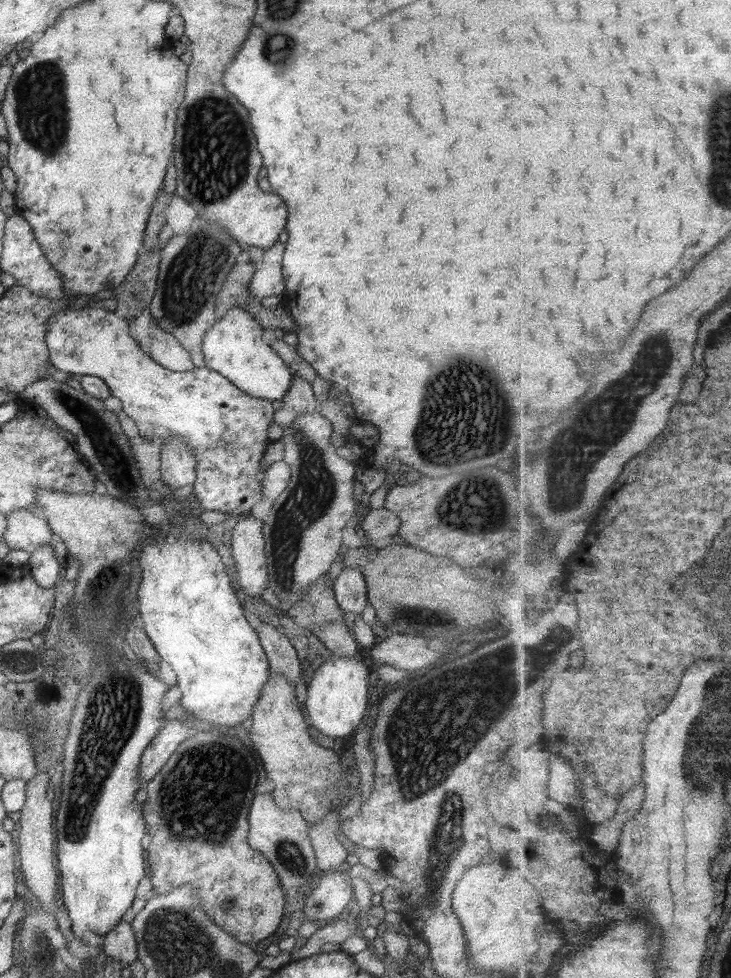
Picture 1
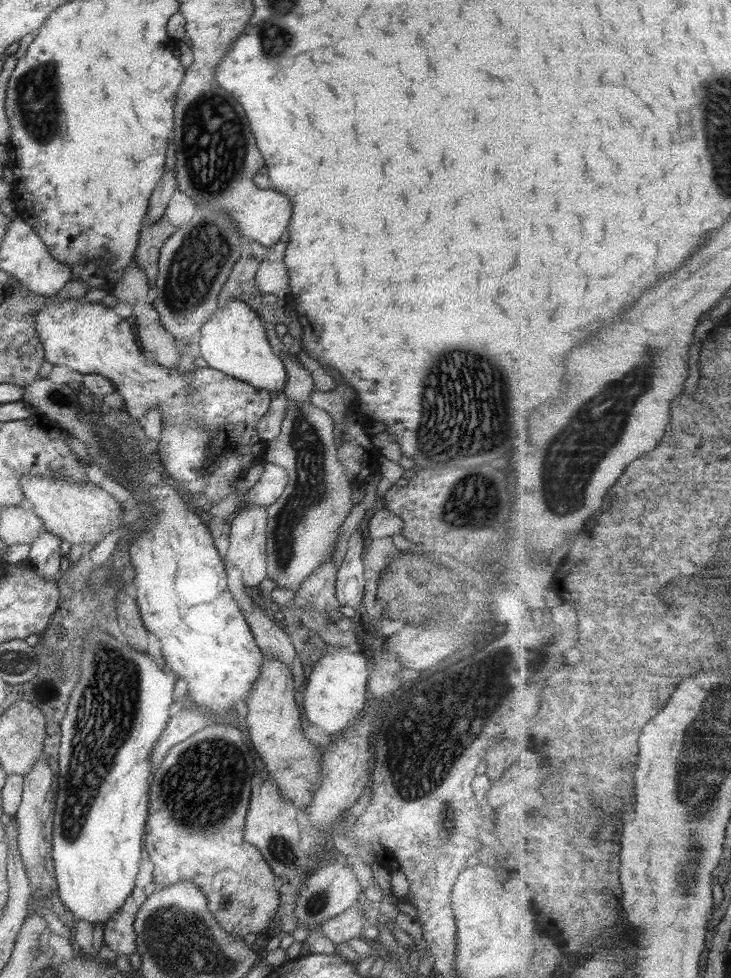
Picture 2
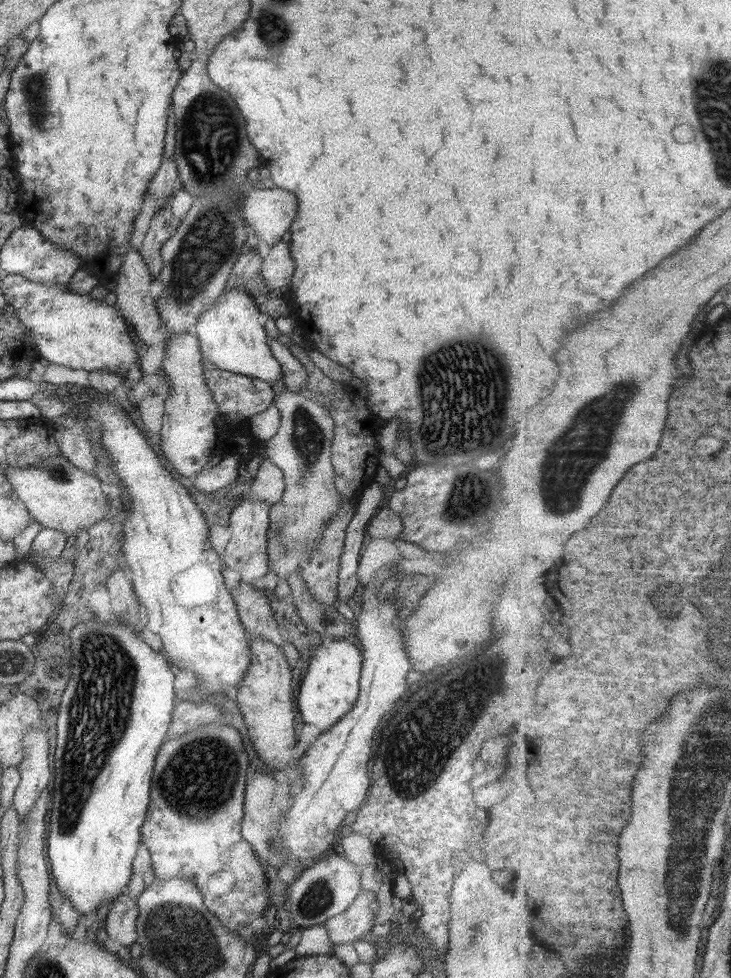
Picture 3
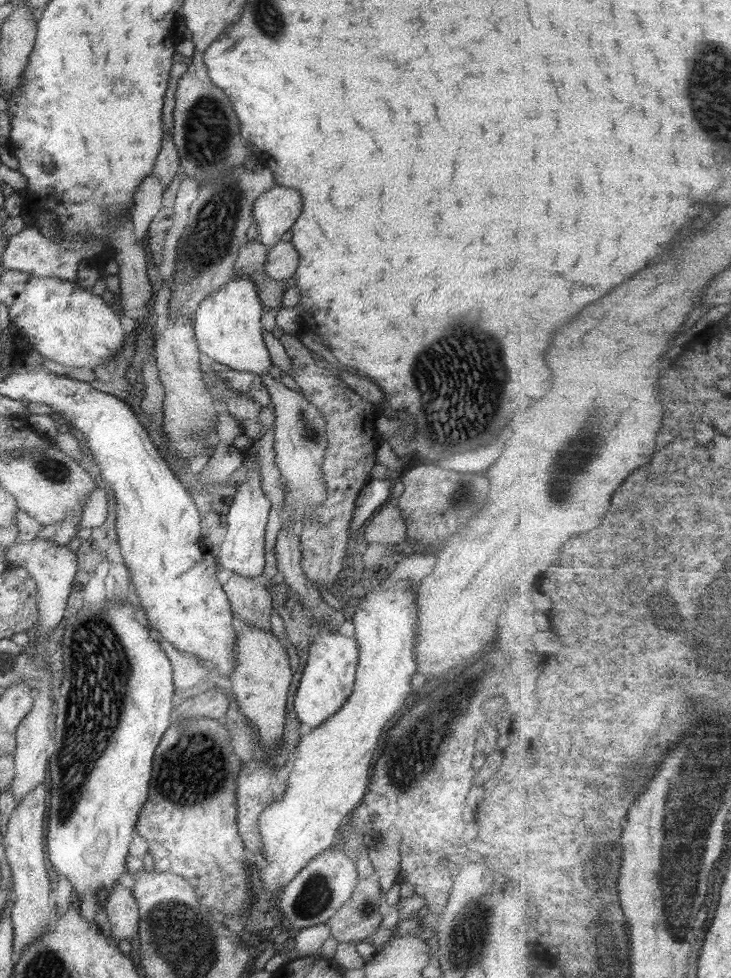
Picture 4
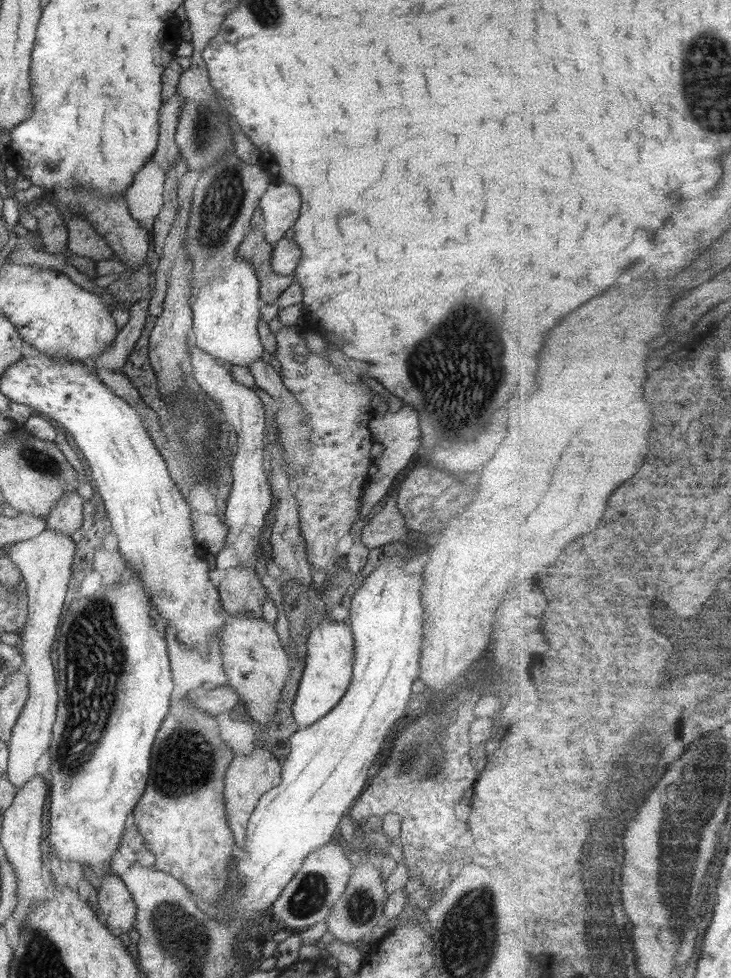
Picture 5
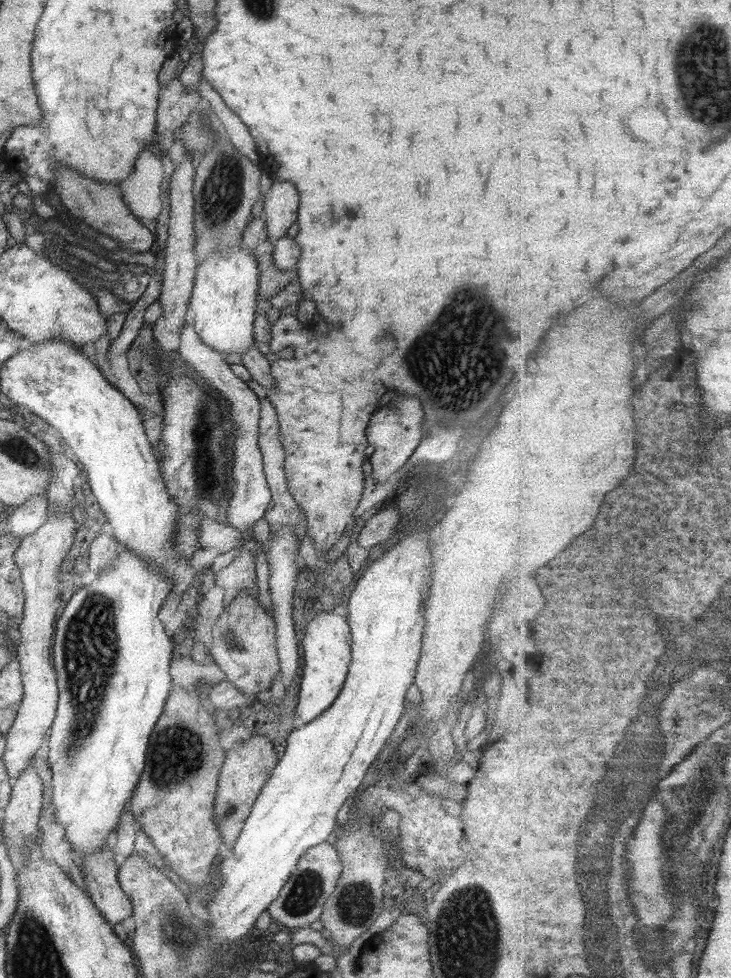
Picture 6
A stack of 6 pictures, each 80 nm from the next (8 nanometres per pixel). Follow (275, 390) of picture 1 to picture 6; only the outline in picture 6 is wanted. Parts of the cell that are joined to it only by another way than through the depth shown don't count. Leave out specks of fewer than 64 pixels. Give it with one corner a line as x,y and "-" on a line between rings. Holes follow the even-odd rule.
237,246
228,250
227,254
210,252
203,261
197,262
194,285
188,300
193,311
193,329
199,340
221,355
243,354
248,348
256,345
253,338
253,321
256,317
255,306
258,296
258,267
255,257
246,249

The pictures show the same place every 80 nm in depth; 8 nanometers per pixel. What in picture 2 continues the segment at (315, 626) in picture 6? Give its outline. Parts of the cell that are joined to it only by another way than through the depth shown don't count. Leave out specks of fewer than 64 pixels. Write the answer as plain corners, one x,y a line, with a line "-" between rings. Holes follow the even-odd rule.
330,647
305,679
303,718
329,736
339,735
358,718
366,702
369,660
357,650

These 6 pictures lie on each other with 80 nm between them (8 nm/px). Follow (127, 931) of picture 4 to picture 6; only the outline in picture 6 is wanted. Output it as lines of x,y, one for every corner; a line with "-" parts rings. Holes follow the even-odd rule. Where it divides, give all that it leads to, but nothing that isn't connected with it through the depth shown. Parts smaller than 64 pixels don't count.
112,837
97,852
81,857
85,862
81,876
93,906
113,926
131,918
132,904
117,882
118,869
113,864
113,852
109,849
111,841

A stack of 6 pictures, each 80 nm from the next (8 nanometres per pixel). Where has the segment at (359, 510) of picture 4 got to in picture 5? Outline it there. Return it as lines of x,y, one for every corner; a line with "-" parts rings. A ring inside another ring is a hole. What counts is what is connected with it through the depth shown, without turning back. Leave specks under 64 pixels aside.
392,408
383,415
375,413
375,416
369,421
368,429
372,440
375,443
379,443
383,446
382,453
380,456
373,458
373,463
377,466
377,472
368,478
368,481
364,484
361,489
361,501
360,506
372,506
377,501
383,501
385,495
389,494
389,485
391,480
395,478
396,474
407,466
409,458
415,457
415,450
420,446
420,434
418,427
417,414
411,408

